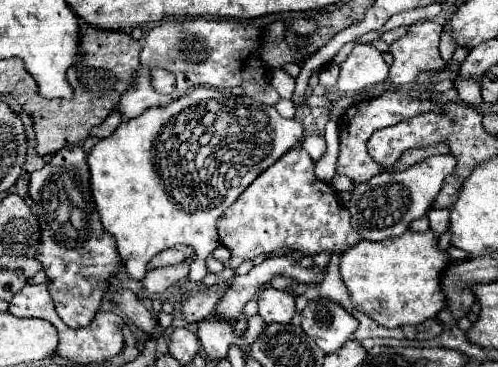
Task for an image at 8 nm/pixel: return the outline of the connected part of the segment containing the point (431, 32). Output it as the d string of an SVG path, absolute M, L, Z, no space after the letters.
M423 20L423 22L417 22L413 26L409 26L407 34L403 38L399 38L397 42L391 44L391 54L395 58L395 62L391 64L391 70L389 70L389 78L385 80L385 84L381 86L373 86L369 90L365 90L369 96L381 96L385 92L387 86L395 84L395 86L405 86L405 84L411 84L417 80L417 76L421 72L431 72L431 70L441 70L445 66L445 60L441 58L439 54L439 36L441 36L441 30L443 26L433 22L433 20Z

